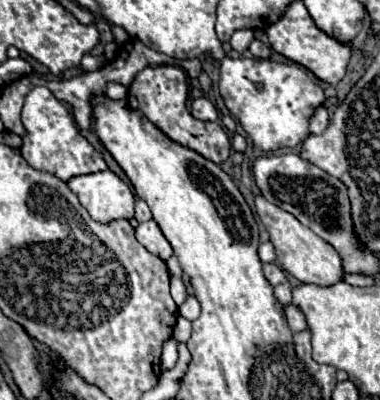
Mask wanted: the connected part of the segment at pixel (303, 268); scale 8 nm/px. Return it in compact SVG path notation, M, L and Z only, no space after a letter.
M263 195L255 197L255 209L257 209L261 223L269 231L269 239L275 247L277 261L279 261L281 269L285 269L289 275L293 275L295 279L299 279L303 283L333 285L341 279L343 269L341 269L341 259L339 259L337 251L333 251L333 247L329 247L323 239L319 239L313 231L309 231L309 227L301 225L287 211L281 211L281 207L269 203Z

